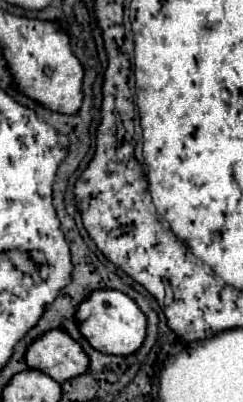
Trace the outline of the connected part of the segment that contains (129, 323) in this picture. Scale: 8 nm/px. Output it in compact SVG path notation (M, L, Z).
M99 289L79 305L79 331L87 343L107 355L131 355L145 339L147 319L131 297L115 289Z

